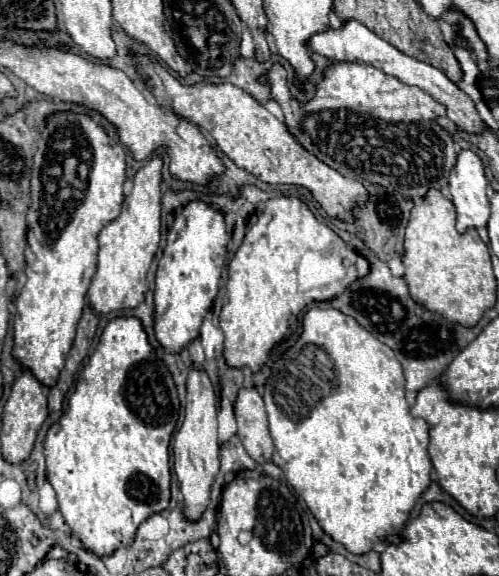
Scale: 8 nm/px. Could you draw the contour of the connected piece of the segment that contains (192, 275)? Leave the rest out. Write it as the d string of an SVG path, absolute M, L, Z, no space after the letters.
M192 200L182 208L182 214L184 218L176 218L168 230L164 254L170 256L170 262L164 262L162 258L156 270L154 330L166 352L180 352L200 334L202 318L218 294L220 274L226 262L226 246L230 240L224 214L212 204Z

